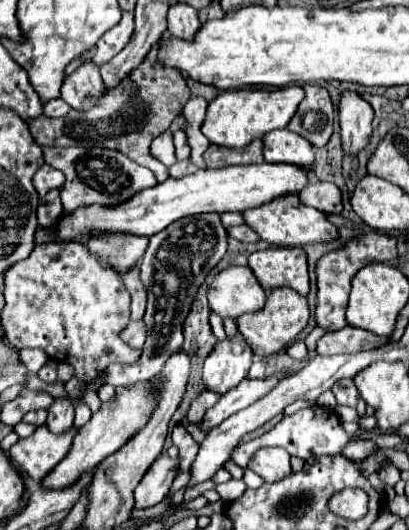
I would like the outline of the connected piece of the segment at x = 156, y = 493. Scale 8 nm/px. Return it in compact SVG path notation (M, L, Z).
M162 454L156 458L156 462L148 468L144 478L134 490L134 500L136 508L150 508L156 506L158 502L164 500L168 494L172 480L178 476L178 458L170 458L168 454Z

